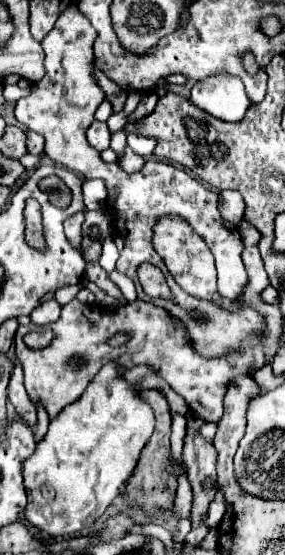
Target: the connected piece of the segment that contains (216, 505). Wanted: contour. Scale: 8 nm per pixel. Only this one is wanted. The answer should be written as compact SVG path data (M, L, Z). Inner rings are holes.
M218 494L218 496L214 498L214 502L210 504L210 508L208 508L208 514L206 514L206 526L210 528L210 526L220 524L222 516L224 516L224 496Z

